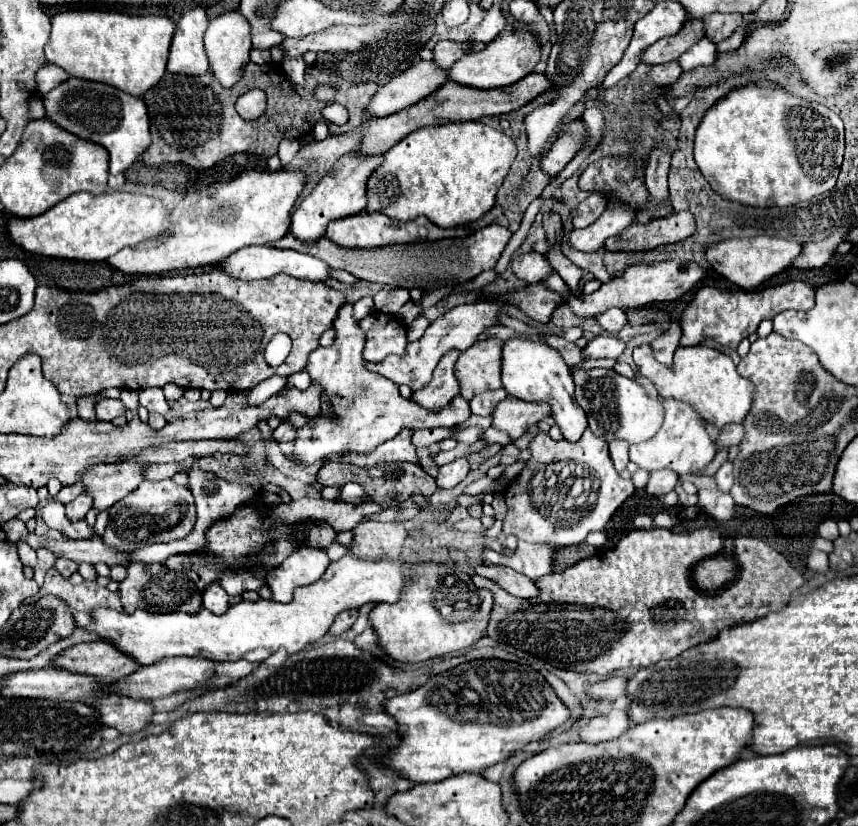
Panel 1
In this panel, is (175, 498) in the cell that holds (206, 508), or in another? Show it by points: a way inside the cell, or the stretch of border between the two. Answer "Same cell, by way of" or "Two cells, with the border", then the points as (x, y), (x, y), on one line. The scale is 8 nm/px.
Two cells, with the border (147, 545), (170, 543), (171, 541), (184, 539), (189, 536), (189, 533), (195, 526), (196, 505), (194, 504), (193, 494), (188, 486)

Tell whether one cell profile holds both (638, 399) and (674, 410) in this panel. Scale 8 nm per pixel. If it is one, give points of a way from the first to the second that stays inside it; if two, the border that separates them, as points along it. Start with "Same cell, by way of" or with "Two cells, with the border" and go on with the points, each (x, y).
Two cells, with the border (630, 444), (637, 444), (648, 441), (650, 438), (653, 438), (658, 433), (658, 430), (661, 428), (662, 422), (664, 421), (664, 405), (661, 399)

